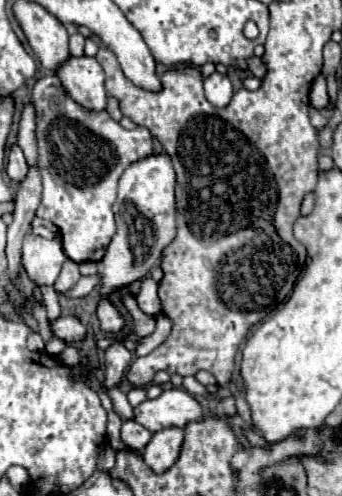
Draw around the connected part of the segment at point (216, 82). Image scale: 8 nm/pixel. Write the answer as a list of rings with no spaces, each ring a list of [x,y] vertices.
[[[219,72],[205,78],[205,98],[217,108],[227,106],[229,100],[233,98],[233,88],[231,88],[229,78]]]

